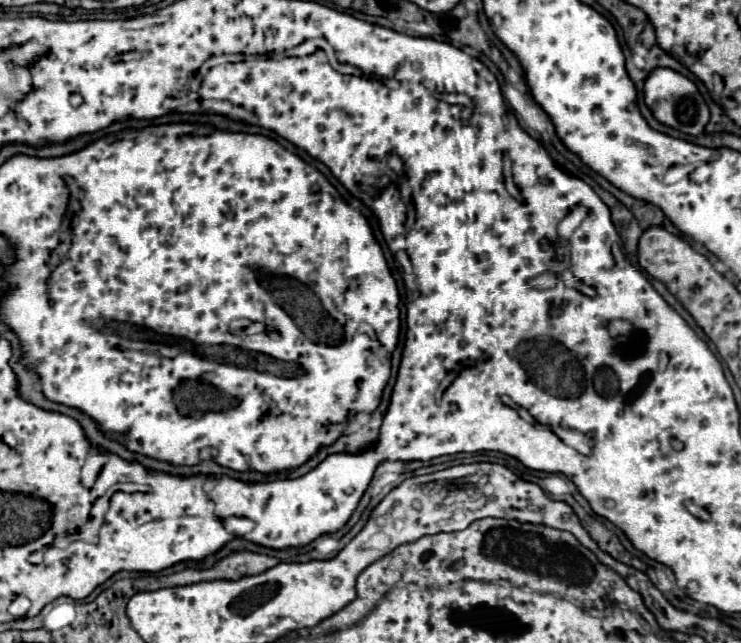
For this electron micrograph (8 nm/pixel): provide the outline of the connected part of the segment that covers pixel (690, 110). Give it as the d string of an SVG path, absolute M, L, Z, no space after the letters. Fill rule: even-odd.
M657 68L649 74L649 78L645 80L645 104L651 108L653 116L659 122L663 122L665 126L671 126L687 136L699 136L709 122L709 108L703 100L703 96L699 94L697 86L683 74L669 70L669 68Z

